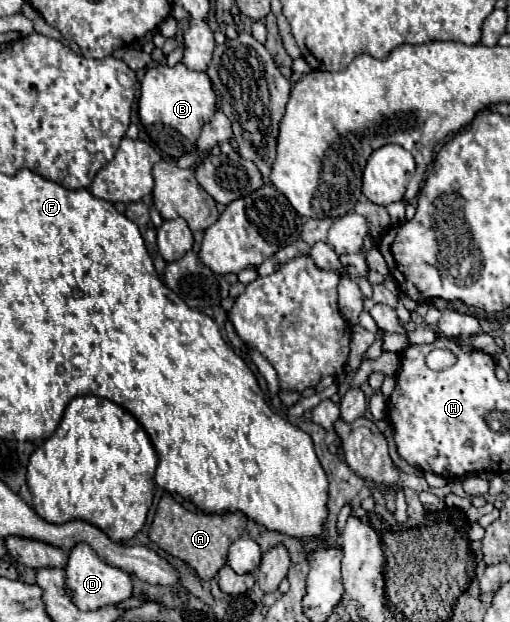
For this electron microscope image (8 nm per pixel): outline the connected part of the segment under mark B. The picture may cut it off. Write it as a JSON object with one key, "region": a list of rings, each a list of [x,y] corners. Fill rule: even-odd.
{"region":[[[183,62],[177,66],[153,66],[147,70],[141,82],[139,118],[149,134],[151,142],[171,158],[179,158],[197,148],[197,138],[205,122],[217,110],[217,94],[205,72],[189,70]]]}

